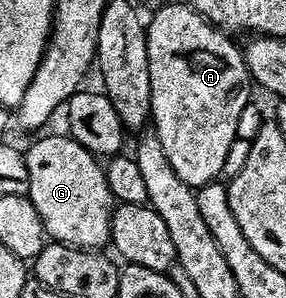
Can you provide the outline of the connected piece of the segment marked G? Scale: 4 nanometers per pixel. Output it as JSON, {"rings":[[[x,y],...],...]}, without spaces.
{"rings":[[[65,133],[62,134],[50,134],[47,138],[38,138],[30,147],[25,147],[30,181],[29,200],[36,208],[36,212],[40,212],[40,220],[44,224],[47,235],[53,241],[83,248],[102,248],[102,245],[105,247],[112,233],[116,199],[108,188],[103,163],[89,150],[85,150],[74,138]]]}

